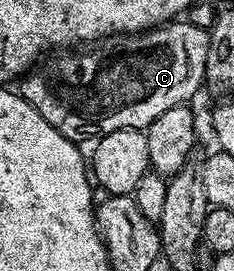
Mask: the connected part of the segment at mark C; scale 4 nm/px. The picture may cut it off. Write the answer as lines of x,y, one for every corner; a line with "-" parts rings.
185,21
166,22
164,26
153,26
139,34
113,34
80,52
50,53
20,79
19,93
43,120
47,120
47,124
51,124
51,128
55,128
55,132
78,144
84,143
84,138
96,140
120,130
145,130
155,116
163,116
167,108
186,105
193,100
189,98
196,96
197,89
206,85
209,32
204,25

